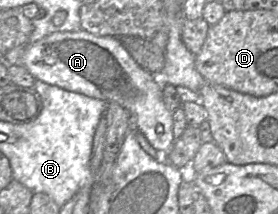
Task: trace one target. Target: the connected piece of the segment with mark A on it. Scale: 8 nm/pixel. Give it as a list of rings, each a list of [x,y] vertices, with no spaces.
[[[85,30],[77,32],[55,32],[28,44],[22,56],[24,66],[35,80],[58,86],[67,91],[79,93],[105,102],[115,102],[125,108],[131,117],[131,126],[141,132],[148,142],[159,152],[167,153],[172,147],[172,112],[166,107],[162,95],[162,83],[158,76],[152,75],[139,66],[117,37],[97,36]]]

